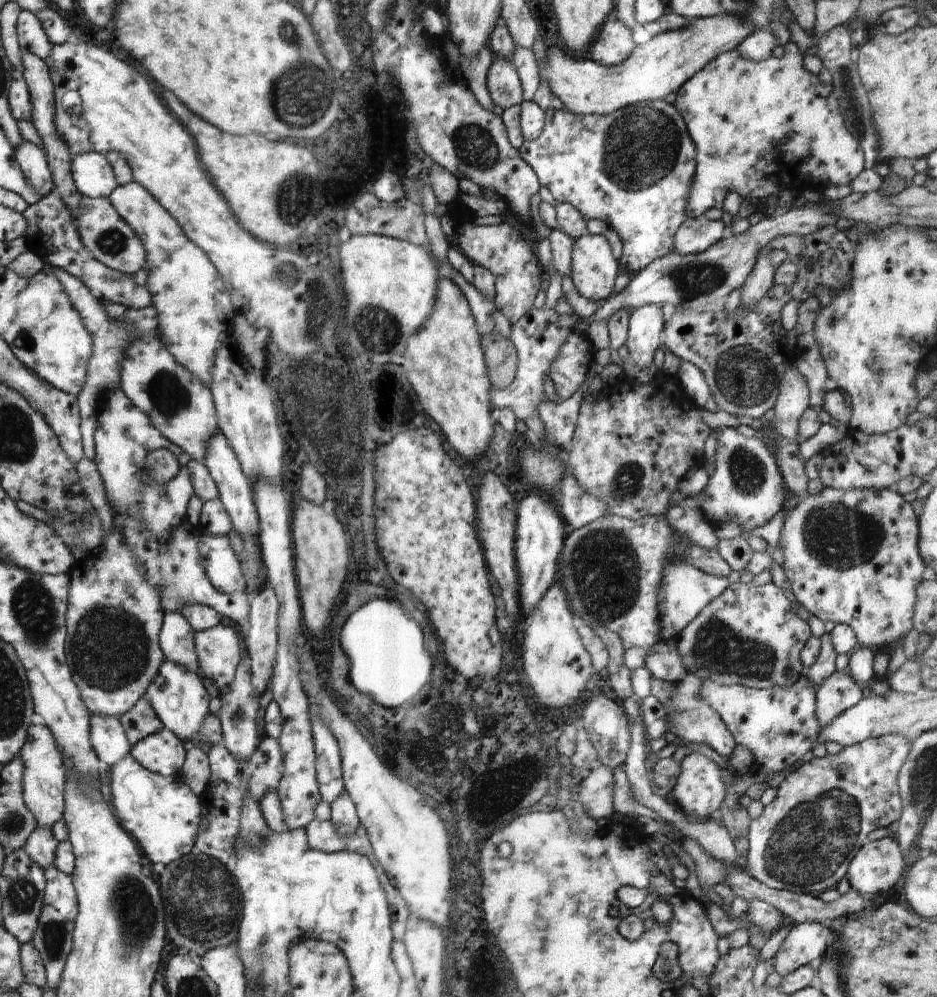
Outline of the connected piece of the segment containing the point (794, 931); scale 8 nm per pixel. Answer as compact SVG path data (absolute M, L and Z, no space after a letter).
M818 922L794 924L774 956L775 972L784 977L804 965L818 963L833 939L834 934L827 924L822 925Z

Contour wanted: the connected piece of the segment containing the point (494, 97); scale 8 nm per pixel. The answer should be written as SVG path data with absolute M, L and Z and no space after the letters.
M495 56L487 72L487 89L494 106L506 109L521 104L522 85L511 62Z

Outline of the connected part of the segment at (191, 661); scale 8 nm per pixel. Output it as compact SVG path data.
M164 612L159 645L165 660L197 674L199 662L195 651L195 633L181 613Z

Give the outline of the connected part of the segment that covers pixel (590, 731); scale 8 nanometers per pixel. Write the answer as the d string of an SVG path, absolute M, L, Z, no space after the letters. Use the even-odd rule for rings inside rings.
M594 694L594 696L582 708L580 725L582 730L588 734L592 746L596 748L597 761L614 771L616 768L623 767L626 756L628 756L628 750L630 750L632 736L630 735L629 716L623 711L621 702L610 700L610 698L602 695Z

